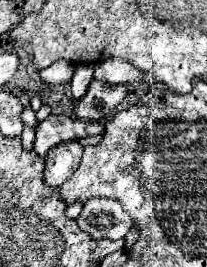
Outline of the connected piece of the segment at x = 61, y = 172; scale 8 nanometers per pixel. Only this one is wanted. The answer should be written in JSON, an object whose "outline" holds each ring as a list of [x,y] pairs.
{"outline":[[[67,141],[53,147],[45,157],[43,181],[51,187],[57,187],[63,181],[67,181],[79,167],[81,155],[83,155],[83,147],[77,141]]]}

